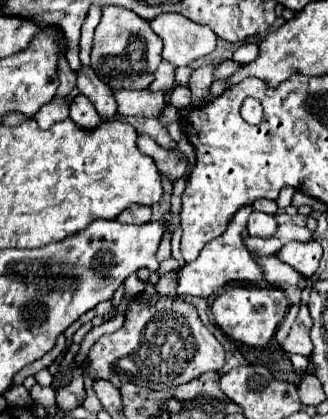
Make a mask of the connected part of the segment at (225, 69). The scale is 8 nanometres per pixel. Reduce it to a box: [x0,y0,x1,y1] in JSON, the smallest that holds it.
[214,61,244,81]

